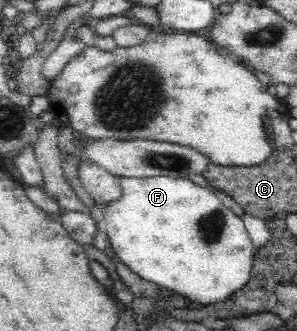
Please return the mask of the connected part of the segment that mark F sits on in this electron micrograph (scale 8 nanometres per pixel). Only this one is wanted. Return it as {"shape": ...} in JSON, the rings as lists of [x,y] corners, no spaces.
{"shape":[[[158,175],[144,178],[121,178],[121,198],[98,211],[102,228],[111,243],[112,256],[132,273],[149,283],[185,296],[188,300],[210,304],[226,300],[251,279],[255,246],[241,217],[216,198],[208,188],[189,179]]]}

